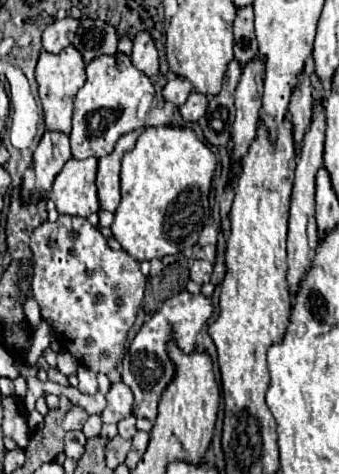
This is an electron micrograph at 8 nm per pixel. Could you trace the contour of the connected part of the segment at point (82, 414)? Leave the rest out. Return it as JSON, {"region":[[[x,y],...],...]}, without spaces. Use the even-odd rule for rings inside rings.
{"region":[[[72,404],[72,408],[64,414],[62,428],[64,430],[82,430],[86,418],[88,418],[88,412],[84,408],[80,408],[78,404]]]}

